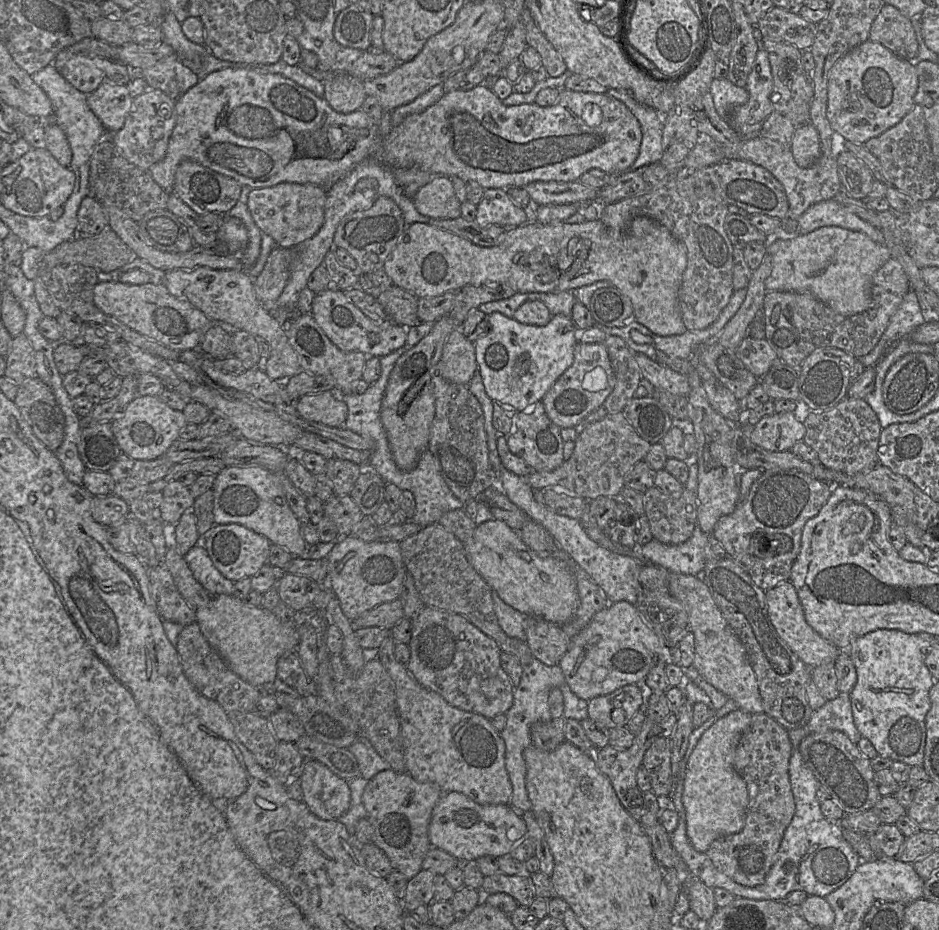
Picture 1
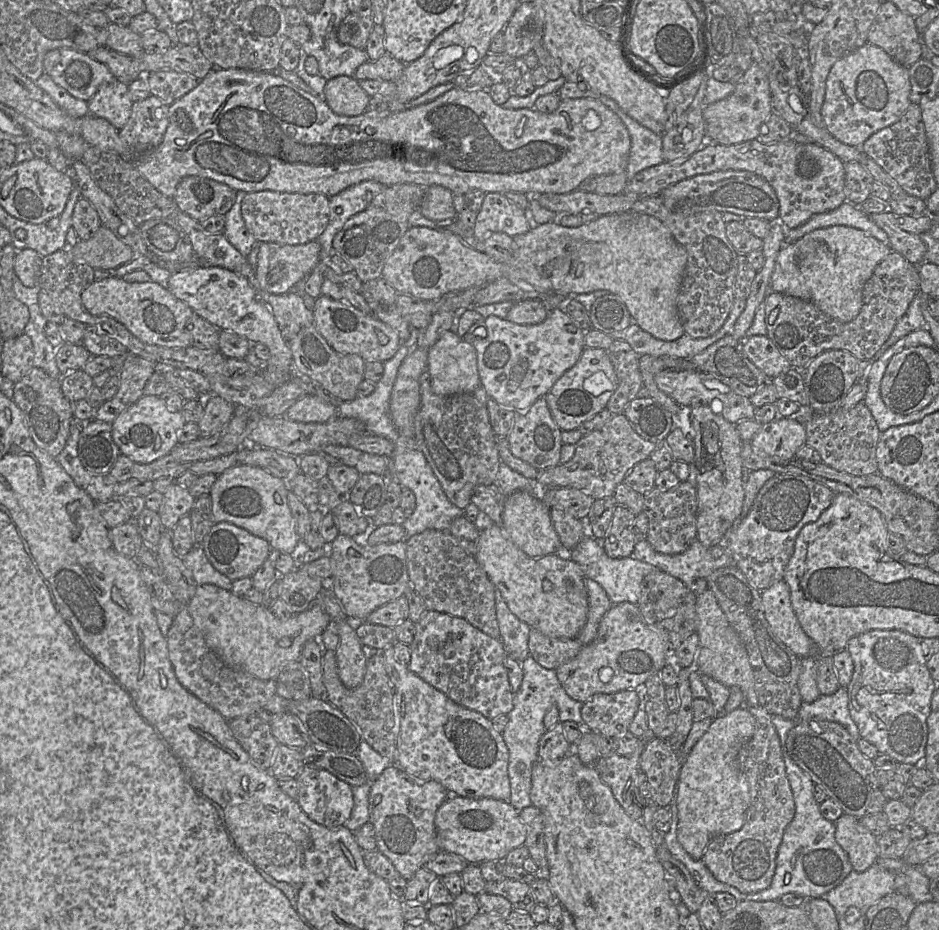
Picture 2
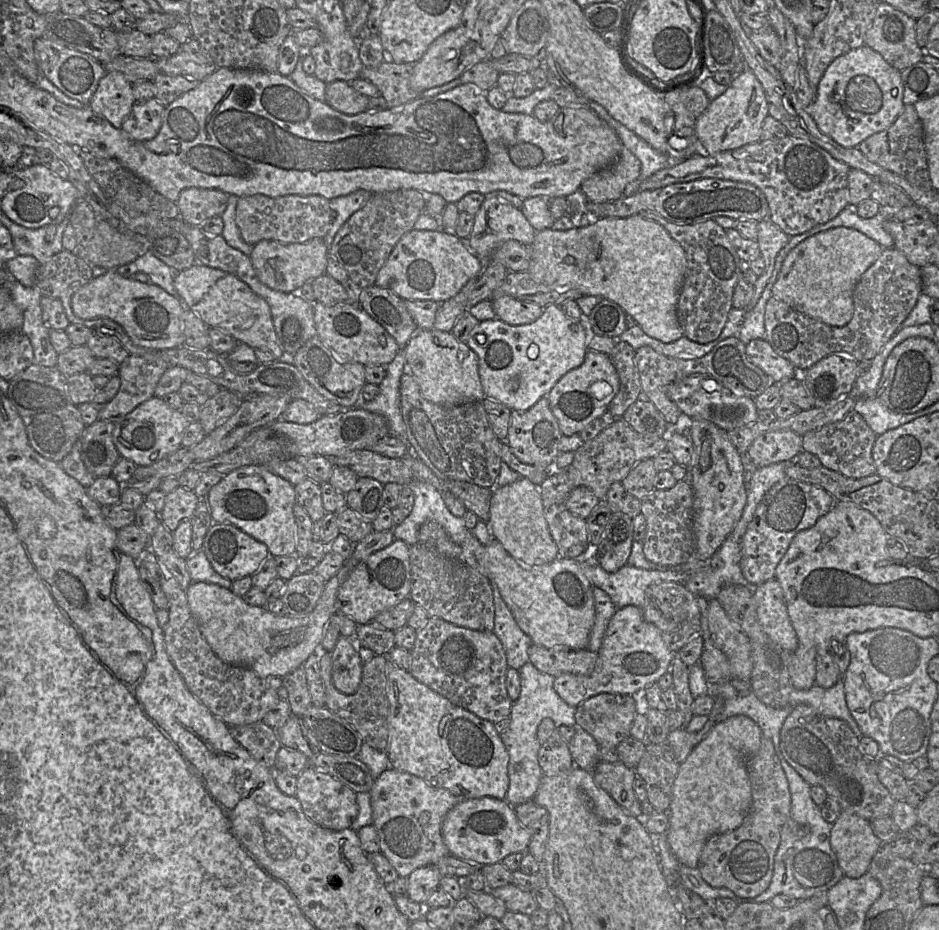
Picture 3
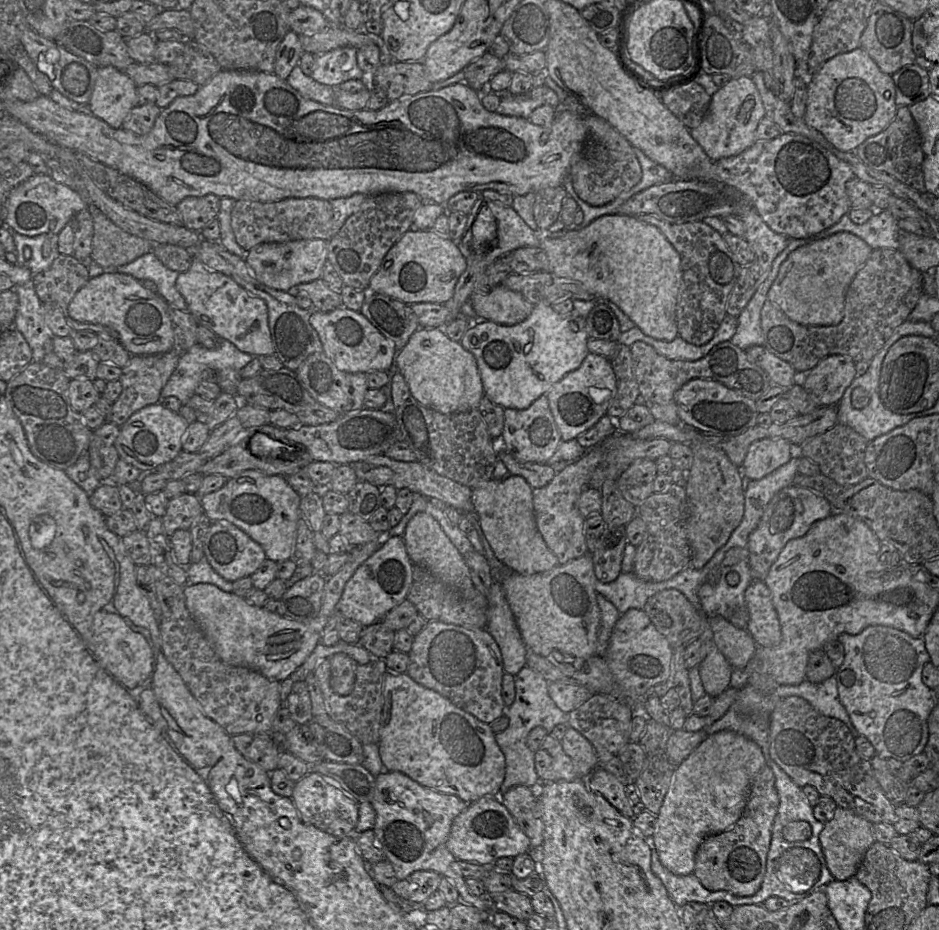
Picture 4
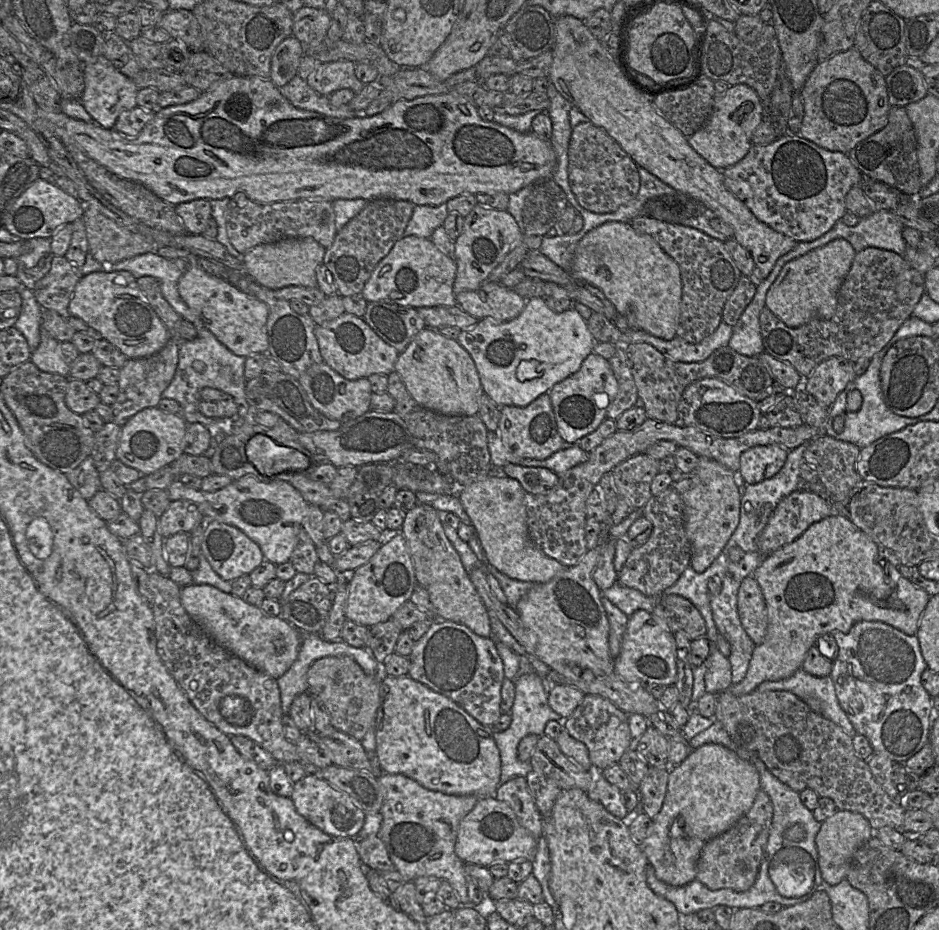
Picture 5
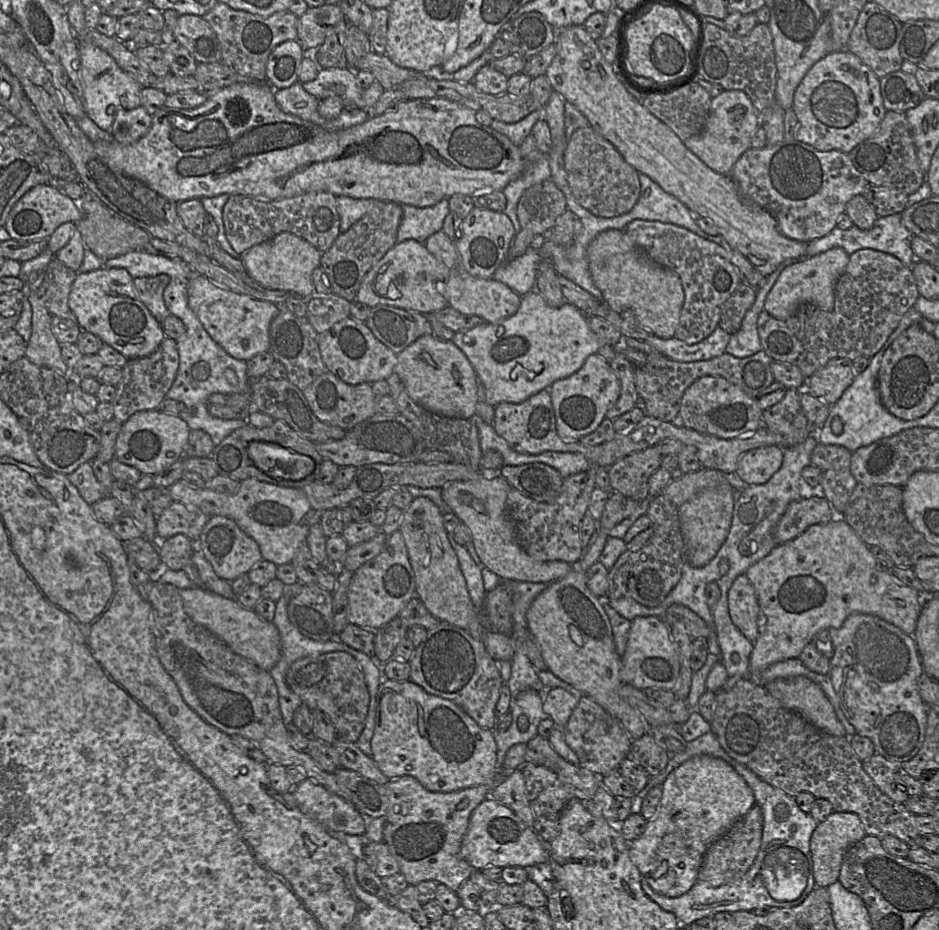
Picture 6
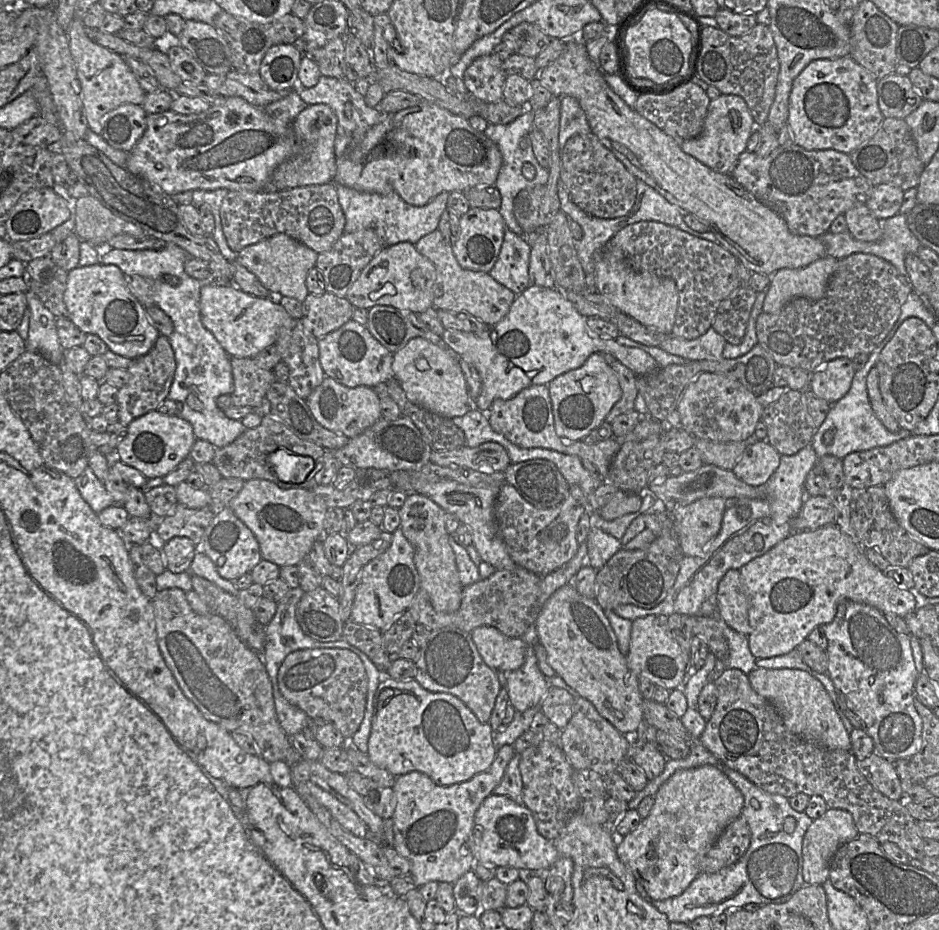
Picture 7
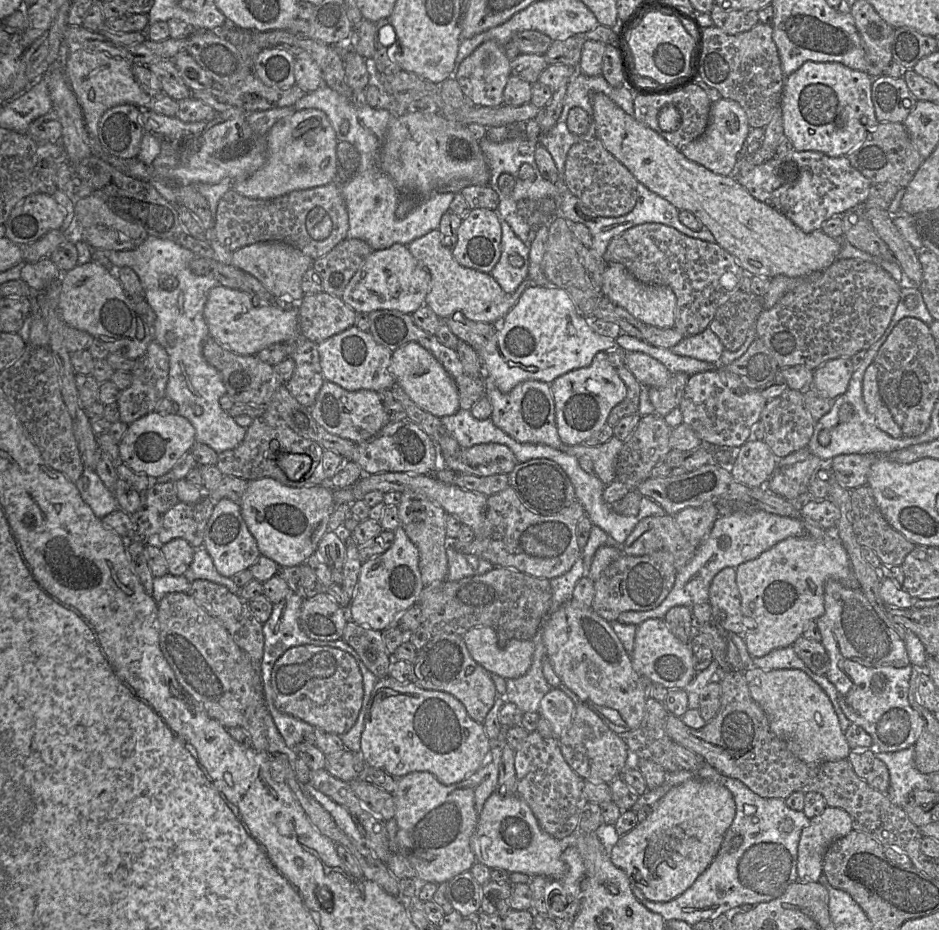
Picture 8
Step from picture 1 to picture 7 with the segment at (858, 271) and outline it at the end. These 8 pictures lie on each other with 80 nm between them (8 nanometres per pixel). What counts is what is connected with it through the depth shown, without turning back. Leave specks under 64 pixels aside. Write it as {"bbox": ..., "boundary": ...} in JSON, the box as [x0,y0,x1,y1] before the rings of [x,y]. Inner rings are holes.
{"bbox":[763,255,838,313],"boundary":[[[826,255],[803,268],[783,268],[773,275],[766,275],[772,278],[763,302],[763,312],[777,313],[797,297],[821,299],[837,263],[838,259]]]}

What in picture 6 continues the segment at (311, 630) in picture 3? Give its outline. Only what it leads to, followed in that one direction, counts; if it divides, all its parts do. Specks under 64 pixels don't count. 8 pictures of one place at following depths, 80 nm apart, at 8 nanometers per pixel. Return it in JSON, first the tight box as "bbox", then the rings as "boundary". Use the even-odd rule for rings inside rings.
{"bbox":[180,587,280,672],"boundary":[[[204,587],[180,589],[180,595],[188,616],[222,640],[233,652],[268,672],[279,662],[280,634],[272,621],[244,608],[235,598],[225,598]]]}

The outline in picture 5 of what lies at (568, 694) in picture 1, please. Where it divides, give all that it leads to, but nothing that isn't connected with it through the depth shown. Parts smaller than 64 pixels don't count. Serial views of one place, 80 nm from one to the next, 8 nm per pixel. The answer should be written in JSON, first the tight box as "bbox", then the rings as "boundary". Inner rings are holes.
{"bbox":[493,672,563,784],"boundary":[[[536,672],[522,674],[514,680],[515,698],[509,712],[512,718],[511,724],[505,731],[493,732],[494,740],[500,752],[501,776],[500,784],[516,776],[526,777],[533,770],[529,761],[520,761],[517,757],[518,744],[522,738],[529,734],[542,736],[544,729],[550,720],[558,721],[563,726],[563,718],[554,712],[548,704],[548,693],[543,685],[543,678]]]}

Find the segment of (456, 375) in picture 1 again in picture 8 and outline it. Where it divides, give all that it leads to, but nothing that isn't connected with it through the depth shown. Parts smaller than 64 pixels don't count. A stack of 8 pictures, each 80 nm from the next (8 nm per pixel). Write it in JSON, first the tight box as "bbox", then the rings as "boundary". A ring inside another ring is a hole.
{"bbox":[388,342,460,418],"boundary":[[[408,342],[394,350],[388,371],[411,400],[423,410],[441,418],[453,415],[460,409],[459,392],[454,380],[442,364],[417,342]]]}

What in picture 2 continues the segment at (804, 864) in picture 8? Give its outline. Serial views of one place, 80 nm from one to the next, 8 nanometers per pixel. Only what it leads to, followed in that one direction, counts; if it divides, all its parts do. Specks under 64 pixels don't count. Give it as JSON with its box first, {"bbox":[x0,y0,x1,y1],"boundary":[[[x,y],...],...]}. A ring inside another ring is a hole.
{"bbox":[835,813,879,872],"boundary":[[[844,813],[835,821],[835,826],[835,840],[847,853],[854,871],[863,872],[876,862],[879,857],[877,838],[860,824],[858,818]]]}

